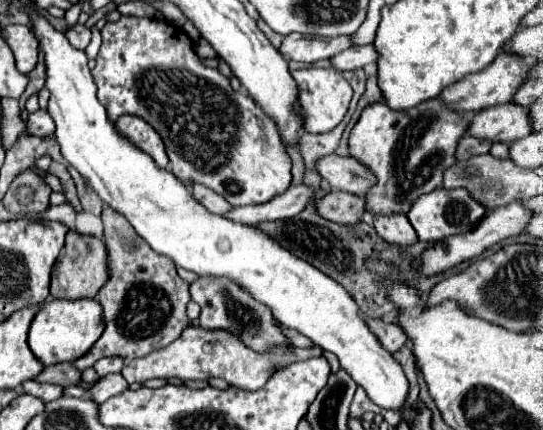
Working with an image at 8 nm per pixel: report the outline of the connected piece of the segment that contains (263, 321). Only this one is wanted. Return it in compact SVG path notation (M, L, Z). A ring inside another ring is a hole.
M199 277L191 283L191 299L201 307L199 321L205 329L227 329L239 335L253 351L267 351L269 345L287 345L285 337L281 335L281 329L275 325L271 309L255 301L247 291L243 291L231 281L227 283L225 279Z

